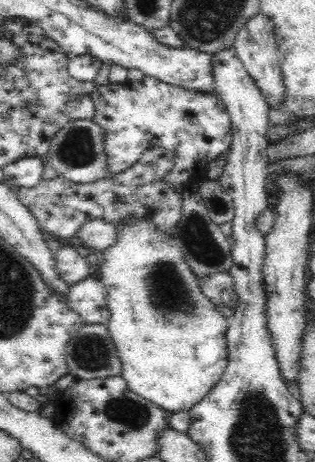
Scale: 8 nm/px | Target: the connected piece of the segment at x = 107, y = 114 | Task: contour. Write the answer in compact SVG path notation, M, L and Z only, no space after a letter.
M157 79L127 81L126 83L108 83L100 85L90 95L94 105L92 121L101 127L104 136L104 153L106 154L107 172L113 176L129 169L143 156L147 149L161 147L173 155L173 168L164 175L163 182L171 187L181 185L198 187L202 182L208 183L207 164L220 154L230 152L233 139L231 121L225 106L215 93L192 93L177 86L163 83Z

